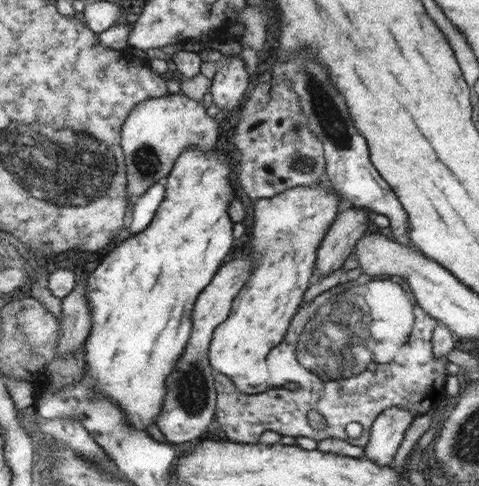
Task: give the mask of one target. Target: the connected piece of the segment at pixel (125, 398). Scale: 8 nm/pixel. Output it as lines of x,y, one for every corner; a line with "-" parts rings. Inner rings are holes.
187,149
183,152
177,162
170,170
169,176
163,181
164,193
153,218
149,224
141,231
133,235
123,235
115,241
111,248
108,248
108,253
102,258
102,261
95,267
95,269
87,276
85,284
83,284
83,294
87,299
87,306
90,308
91,331
90,337
87,338
84,346
84,364
83,369
85,374
94,380
92,389
98,396
98,399
107,399
115,401
117,406
127,416
126,420
134,426
135,430
146,431
149,424
154,423
154,418
159,414
161,408
161,401
165,396
165,377
171,374
175,362
179,360
181,351
184,349
185,343
189,340
189,332
191,332
191,308
195,304
195,299
201,293
203,288
209,284
211,276
215,274
215,270
221,266
221,262
225,260
233,238
231,238
231,224
232,219
228,213
230,200
233,198
233,188
229,184
229,174
233,168
233,160
229,155
221,150
206,150
201,149

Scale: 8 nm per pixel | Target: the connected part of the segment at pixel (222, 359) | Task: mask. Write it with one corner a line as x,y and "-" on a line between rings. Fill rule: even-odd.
319,184
305,185
293,189
287,189
273,197
257,199
253,203
253,226
251,226
251,250
250,260
254,262
251,268
249,280
243,286
240,293
233,300
233,309
230,315
220,324
213,333
209,346
209,362
211,370
230,378
235,388
240,393
253,394
257,390
249,388
245,380
237,380
237,376
247,376
249,366
253,362
263,362
265,354
271,350
271,346
281,344
281,338
288,330
289,320
297,313
297,306
303,298
305,288
309,286
309,278
313,272
315,262
315,250
321,246
321,238
326,236
325,228
333,222
337,214
339,198

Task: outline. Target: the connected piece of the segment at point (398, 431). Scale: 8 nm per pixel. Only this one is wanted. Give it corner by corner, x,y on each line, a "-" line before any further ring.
402,406
385,409
371,425
370,440
362,446
361,458
373,459
379,466
389,465
413,420
414,415

